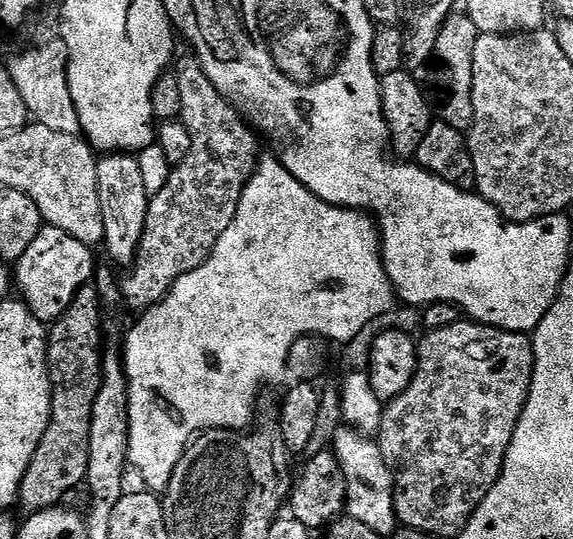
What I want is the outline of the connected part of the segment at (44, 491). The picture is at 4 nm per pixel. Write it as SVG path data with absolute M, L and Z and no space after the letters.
M90 283L78 291L75 299L71 299L71 307L58 321L52 322L47 333L45 346L45 362L49 364L51 379L51 419L47 423L47 431L43 431L43 439L39 439L39 447L35 447L35 455L31 455L31 463L21 480L17 492L19 505L25 508L26 514L38 513L62 504L61 501L72 489L81 489L87 475L87 447L91 439L91 407L95 407L95 395L99 395L101 386L101 359L103 356L103 306L97 293L96 284Z

